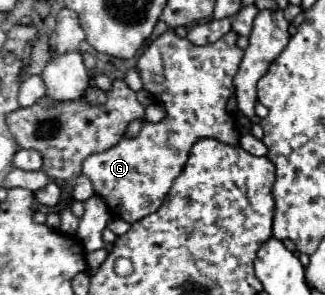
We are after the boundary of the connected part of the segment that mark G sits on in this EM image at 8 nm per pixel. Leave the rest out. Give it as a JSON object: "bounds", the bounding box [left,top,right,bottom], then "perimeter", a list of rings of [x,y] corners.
{"bounds":[84,32,242,224],"perimeter":[[[172,32],[158,36],[138,58],[136,70],[144,90],[162,104],[166,116],[158,124],[144,122],[134,138],[122,138],[116,146],[92,154],[84,160],[84,174],[92,180],[96,194],[108,204],[110,214],[128,224],[156,212],[174,178],[182,172],[188,152],[202,138],[216,138],[224,144],[238,144],[240,134],[234,118],[226,112],[226,102],[234,94],[232,78],[240,66],[242,50],[236,46],[236,34],[228,32],[208,46],[194,46]]]}

